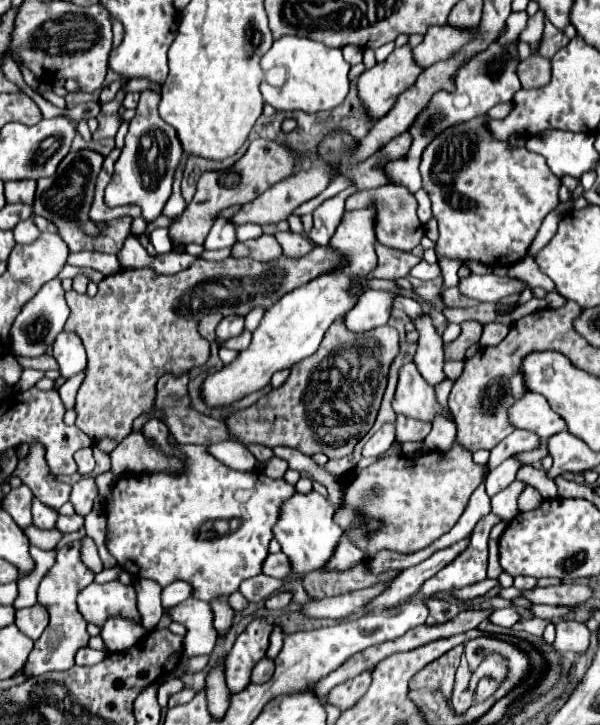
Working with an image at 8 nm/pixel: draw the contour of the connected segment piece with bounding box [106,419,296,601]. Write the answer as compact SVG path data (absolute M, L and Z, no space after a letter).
M148 421L142 431L166 455L176 455L184 459L186 471L180 477L172 477L166 473L146 473L142 477L118 479L112 501L106 503L108 551L116 557L118 565L136 579L148 577L158 581L160 585L168 585L174 579L184 579L192 583L196 599L212 601L216 593L234 593L244 579L262 573L262 563L268 557L268 545L274 537L272 527L280 515L280 505L288 497L292 497L296 489L284 479L270 479L258 471L236 473L234 469L220 465L220 461L208 455L206 447L188 445L172 449L168 443L168 429L162 421Z

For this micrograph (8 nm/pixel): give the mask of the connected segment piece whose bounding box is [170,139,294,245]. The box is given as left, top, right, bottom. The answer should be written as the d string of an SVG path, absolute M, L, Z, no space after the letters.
M256 139L250 143L246 155L228 171L208 171L198 181L198 191L188 205L188 209L176 217L174 225L170 225L170 239L176 245L188 245L188 243L204 243L212 223L214 215L230 205L244 205L252 201L256 195L264 193L270 185L276 181L282 181L288 177L288 173L294 173L294 161L292 153L288 153L286 147L280 147L280 143Z

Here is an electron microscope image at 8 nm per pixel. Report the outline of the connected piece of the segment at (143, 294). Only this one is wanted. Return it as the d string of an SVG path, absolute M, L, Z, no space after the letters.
M330 245L314 247L312 253L294 259L278 257L274 261L254 261L254 259L224 259L224 261L194 261L188 269L174 275L160 275L154 269L120 269L116 275L104 277L98 283L96 297L80 295L76 291L66 293L66 303L70 307L70 319L66 321L66 331L76 331L84 341L88 353L88 375L76 397L76 427L82 429L92 441L100 437L116 437L122 441L130 431L132 423L154 409L156 381L162 373L186 373L200 367L210 357L208 341L198 333L198 321L208 313L222 313L224 317L240 315L246 317L254 307L272 307L282 295L308 285L322 273L344 269L344 257Z

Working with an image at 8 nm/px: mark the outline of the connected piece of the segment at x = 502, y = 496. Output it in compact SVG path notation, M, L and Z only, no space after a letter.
M515 480L510 483L506 489L502 489L500 493L496 493L492 497L492 513L496 513L498 517L502 517L506 523L512 521L517 514L517 500L526 484L522 481Z

